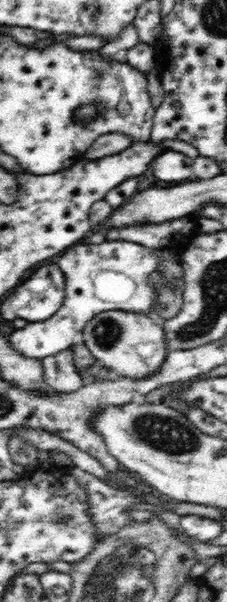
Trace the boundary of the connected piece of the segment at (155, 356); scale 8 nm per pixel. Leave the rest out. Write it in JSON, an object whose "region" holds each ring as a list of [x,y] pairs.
{"region":[[[129,310],[98,313],[84,326],[79,338],[85,342],[95,359],[100,360],[114,376],[136,381],[159,374],[169,352],[161,323],[150,315]]]}

